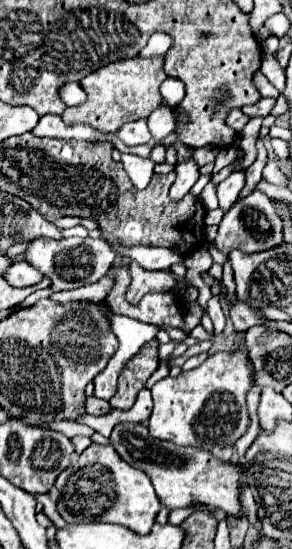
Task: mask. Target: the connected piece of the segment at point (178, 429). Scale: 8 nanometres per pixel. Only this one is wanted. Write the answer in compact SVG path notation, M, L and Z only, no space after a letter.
M239 352L211 354L195 370L181 372L177 378L167 376L151 388L155 406L153 406L153 414L149 418L149 432L157 440L169 440L179 446L205 446L207 448L217 442L221 446L235 444L235 440L241 438L249 426L249 416L247 416L247 408L245 408L245 396L249 390L251 390L251 368L249 368L249 360L245 356L241 356Z

